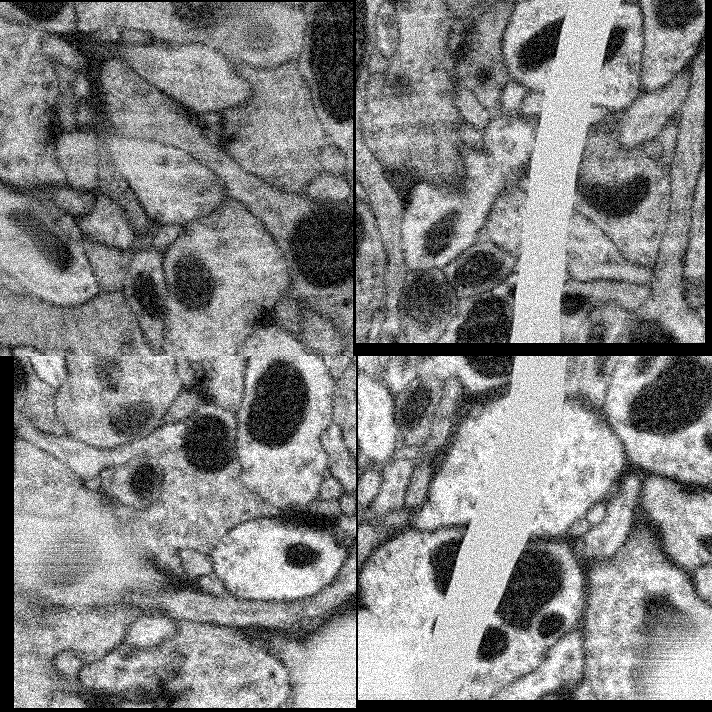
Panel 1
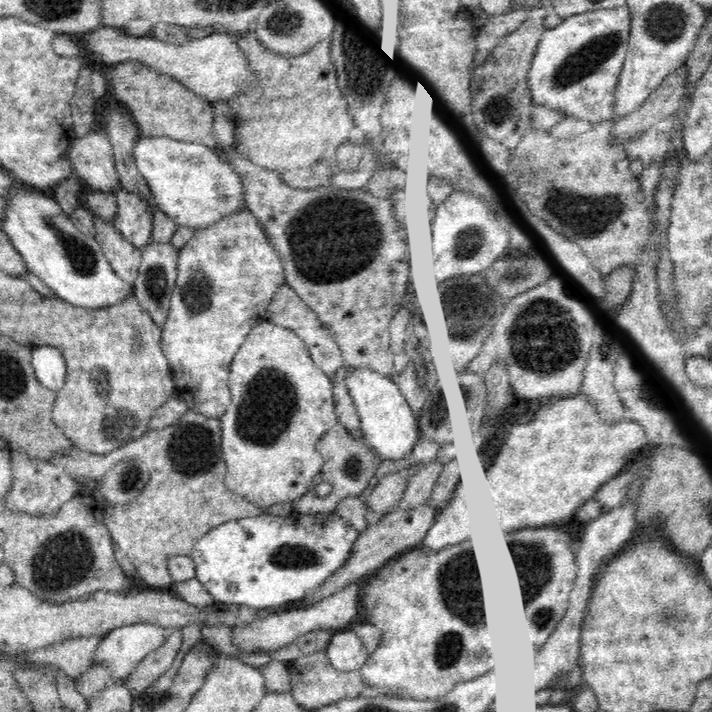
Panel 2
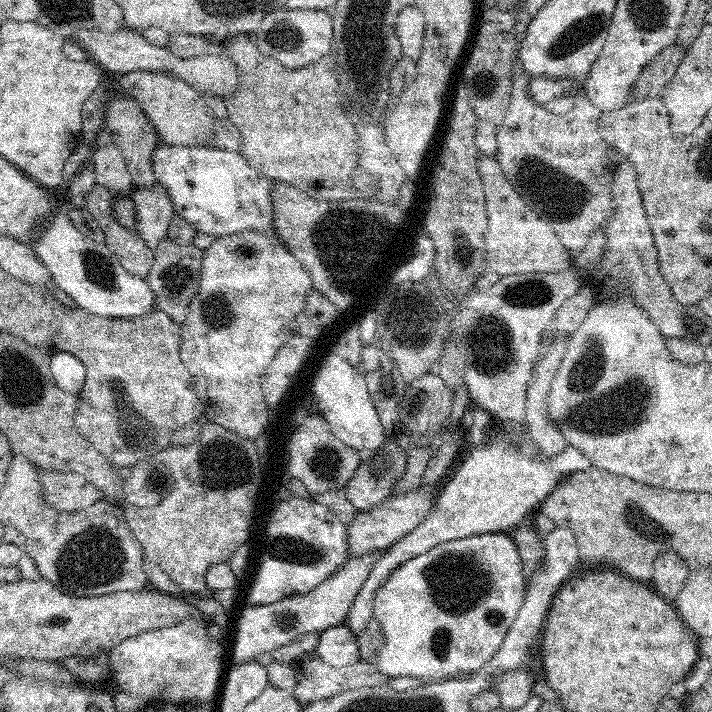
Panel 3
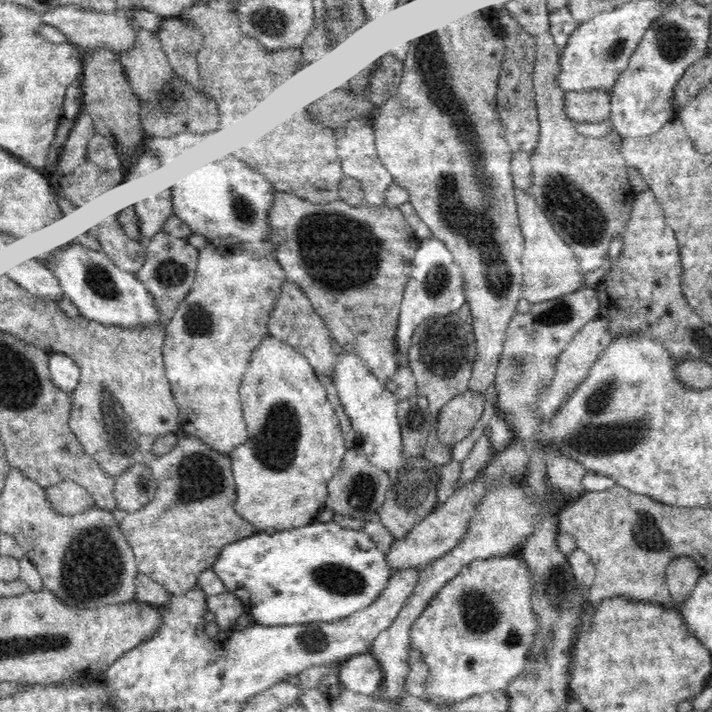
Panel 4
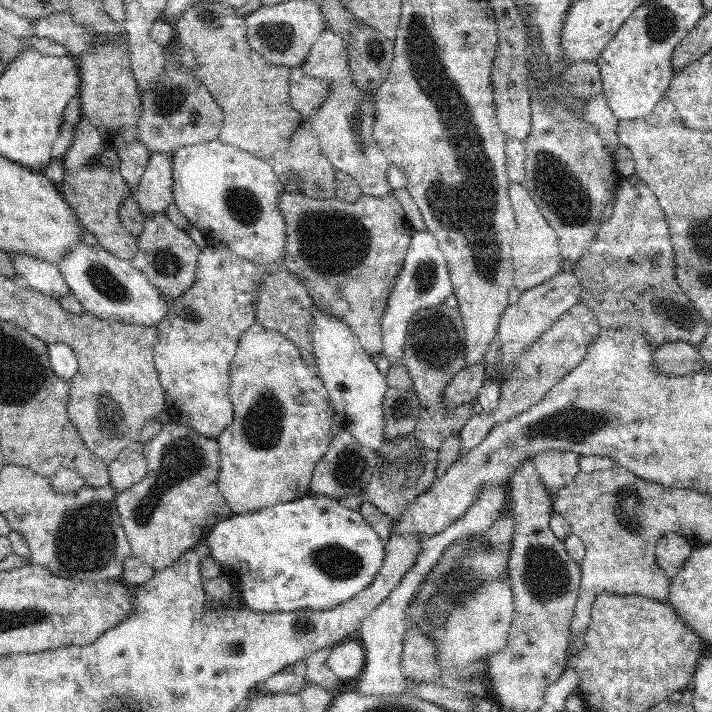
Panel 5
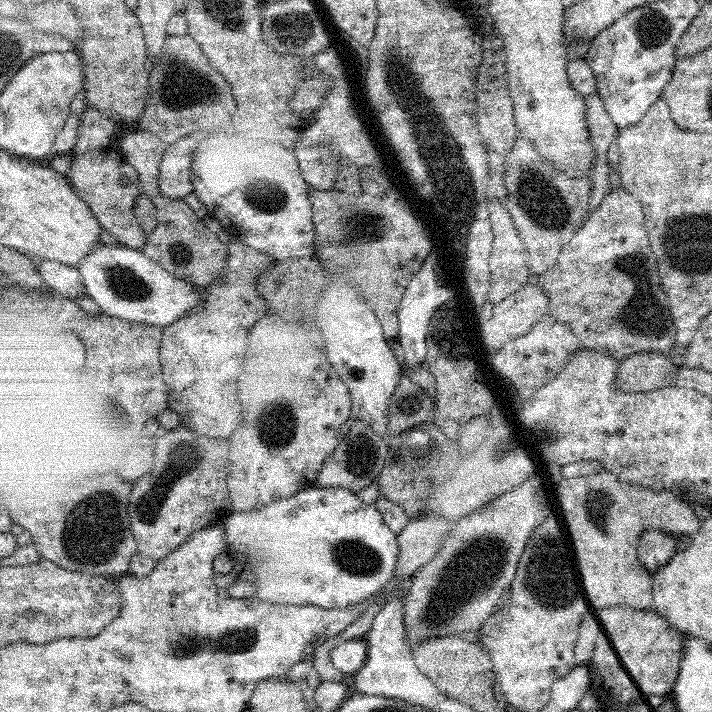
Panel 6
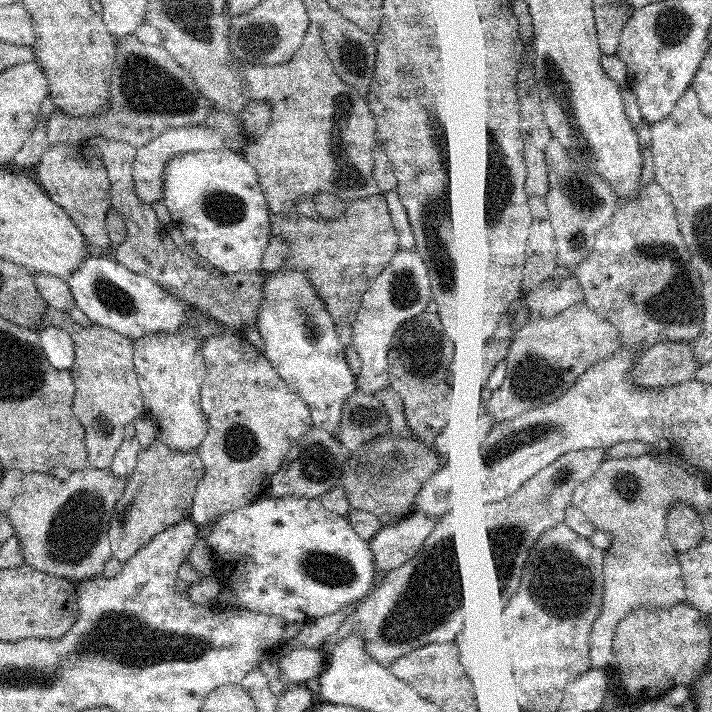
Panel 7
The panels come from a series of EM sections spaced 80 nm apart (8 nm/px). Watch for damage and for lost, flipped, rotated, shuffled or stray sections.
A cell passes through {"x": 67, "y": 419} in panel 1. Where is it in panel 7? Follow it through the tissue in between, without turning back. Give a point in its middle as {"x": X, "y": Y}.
{"x": 107, "y": 395}

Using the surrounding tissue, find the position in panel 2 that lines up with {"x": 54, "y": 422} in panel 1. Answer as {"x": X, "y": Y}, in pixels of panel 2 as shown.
{"x": 49, "y": 429}

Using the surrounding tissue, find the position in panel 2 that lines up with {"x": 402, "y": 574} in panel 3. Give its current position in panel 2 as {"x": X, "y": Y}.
{"x": 412, "y": 578}

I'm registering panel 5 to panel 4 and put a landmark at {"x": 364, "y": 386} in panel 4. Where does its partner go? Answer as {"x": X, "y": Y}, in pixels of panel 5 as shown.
{"x": 356, "y": 369}

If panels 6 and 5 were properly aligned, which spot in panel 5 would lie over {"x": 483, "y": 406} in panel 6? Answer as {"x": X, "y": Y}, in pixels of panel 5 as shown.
{"x": 462, "y": 416}

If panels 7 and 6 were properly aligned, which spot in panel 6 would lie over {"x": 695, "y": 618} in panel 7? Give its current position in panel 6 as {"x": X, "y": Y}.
{"x": 660, "y": 626}

